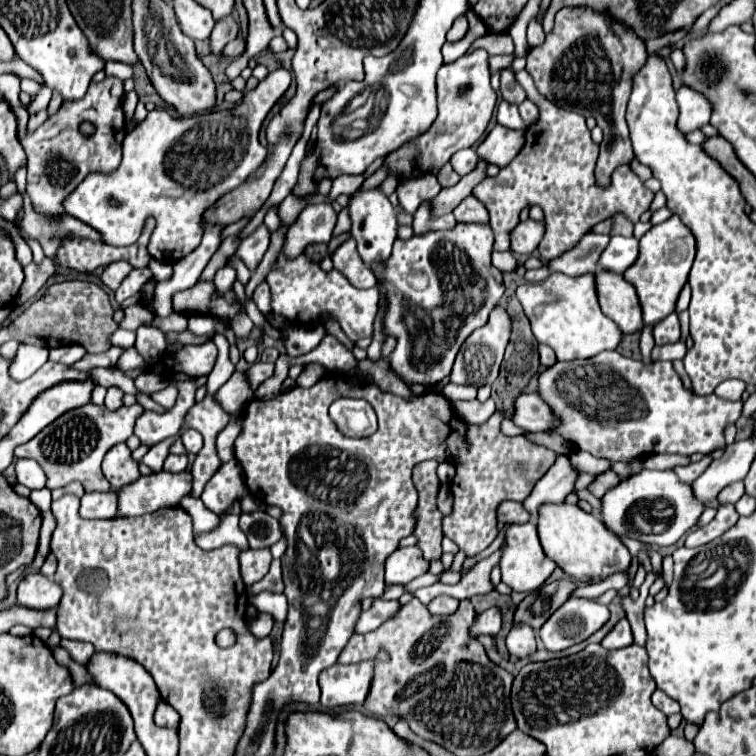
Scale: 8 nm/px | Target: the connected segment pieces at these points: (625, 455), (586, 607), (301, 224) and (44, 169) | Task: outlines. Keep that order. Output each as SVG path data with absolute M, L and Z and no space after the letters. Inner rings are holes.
M603 351L591 359L573 359L555 363L539 375L539 395L559 417L559 427L555 429L567 441L579 445L581 451L593 457L603 457L609 461L629 463L641 455L653 453L681 453L709 455L717 449L725 449L723 429L735 423L741 415L741 401L725 401L717 395L699 397L683 387L679 375L673 371L669 361L655 361L643 365L641 361L627 359L615 351Z
M571 597L539 629L541 641L549 651L563 651L589 639L609 621L609 609L591 599Z
M311 203L303 207L295 223L289 225L281 251L287 251L287 255L299 255L309 245L329 241L335 221L337 213L329 203Z
M105 77L101 83L91 83L87 95L75 103L63 103L61 109L51 115L39 129L27 131L21 145L27 153L27 195L31 205L45 219L57 219L65 215L63 199L75 191L75 187L91 171L109 171L121 163L121 141L125 137L123 115L123 81L117 77ZM91 121L95 135L85 137L79 133L79 125Z

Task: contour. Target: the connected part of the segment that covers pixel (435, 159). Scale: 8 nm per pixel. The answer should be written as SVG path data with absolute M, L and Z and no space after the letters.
M475 49L453 63L447 63L437 73L437 119L435 123L419 135L419 139L411 139L411 143L403 143L399 151L387 155L385 165L389 165L391 173L399 177L417 177L429 173L431 167L443 167L453 153L465 147L473 147L487 129L491 113L495 109L495 91L489 83L489 65L487 51Z

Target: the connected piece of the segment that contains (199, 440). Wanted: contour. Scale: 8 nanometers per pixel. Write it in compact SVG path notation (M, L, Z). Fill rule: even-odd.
M185 429L183 433L181 433L181 439L183 439L183 445L185 445L185 449L187 449L187 453L199 453L199 449L203 447L203 437L201 437L201 433L197 433L195 429Z

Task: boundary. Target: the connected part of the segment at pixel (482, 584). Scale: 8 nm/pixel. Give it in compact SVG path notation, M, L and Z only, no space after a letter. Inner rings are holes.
M495 551L487 559L481 559L473 569L469 569L461 577L461 581L457 585L445 585L445 583L439 581L431 587L423 587L423 589L413 591L411 595L417 597L423 605L427 605L437 595L451 595L451 597L457 597L457 599L471 599L475 595L487 595L489 591L493 591L493 583L489 579L489 573L499 563L499 555L501 553Z

